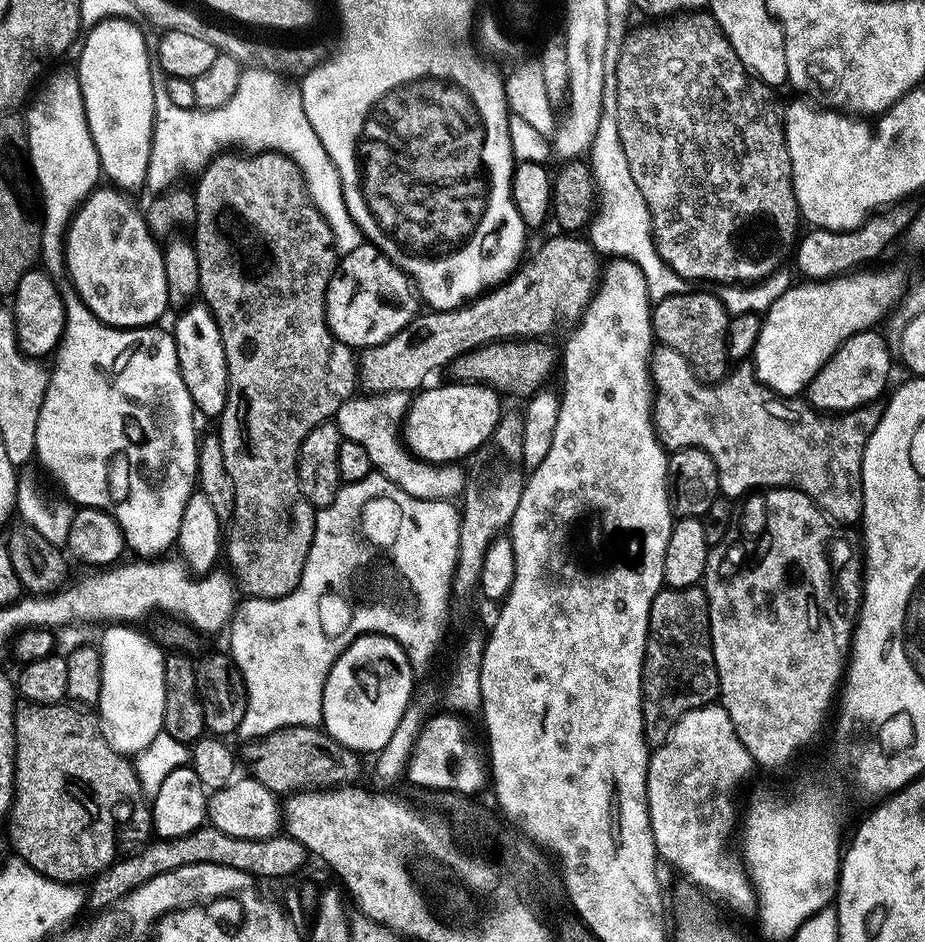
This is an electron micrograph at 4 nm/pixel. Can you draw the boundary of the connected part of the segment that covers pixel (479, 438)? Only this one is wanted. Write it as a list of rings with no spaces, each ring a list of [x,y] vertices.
[[[479,382],[455,383],[445,388],[429,387],[411,401],[406,417],[406,447],[425,464],[452,466],[464,462],[460,460],[474,455],[493,439],[501,420],[502,396],[497,389]]]

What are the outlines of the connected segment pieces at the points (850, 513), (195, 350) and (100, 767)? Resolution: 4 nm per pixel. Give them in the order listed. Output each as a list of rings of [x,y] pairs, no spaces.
[[[663,346],[657,347],[653,351],[650,367],[652,369],[652,383],[654,385],[654,411],[652,421],[656,423],[656,436],[659,438],[660,443],[664,445],[669,453],[681,452],[687,448],[697,448],[706,454],[710,454],[710,458],[714,458],[714,462],[718,466],[720,491],[727,499],[736,502],[739,501],[739,496],[744,496],[747,492],[757,491],[756,493],[759,493],[761,490],[771,490],[774,488],[792,488],[794,491],[801,492],[810,497],[820,507],[820,511],[828,517],[829,521],[835,522],[837,525],[839,525],[838,523],[859,525],[863,521],[864,459],[866,458],[866,446],[870,442],[874,430],[878,430],[878,422],[884,417],[884,408],[879,403],[869,404],[866,408],[859,408],[853,412],[845,412],[843,414],[821,414],[812,407],[811,403],[805,402],[803,399],[777,396],[775,392],[771,392],[768,388],[764,387],[756,379],[756,369],[751,363],[741,363],[737,367],[740,368],[737,372],[735,369],[731,375],[719,382],[705,382],[697,375],[693,366],[689,364],[688,360],[682,354],[674,349]]]
[[[203,302],[193,303],[177,316],[180,317],[176,320],[174,335],[186,390],[190,390],[190,398],[196,404],[197,413],[201,417],[219,418],[226,410],[228,401],[228,367],[218,322],[207,304]]]
[[[65,702],[58,706],[38,706],[24,704],[16,714],[17,760],[16,760],[16,795],[13,798],[12,811],[8,815],[6,833],[15,855],[33,867],[38,874],[52,879],[56,883],[83,885],[95,881],[104,875],[121,855],[120,847],[128,840],[128,852],[135,854],[145,846],[153,843],[152,804],[144,796],[142,782],[136,773],[136,765],[131,759],[121,756],[111,748],[101,721],[91,711]]]

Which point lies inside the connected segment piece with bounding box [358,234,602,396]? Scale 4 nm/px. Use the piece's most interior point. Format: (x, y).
(554, 293)

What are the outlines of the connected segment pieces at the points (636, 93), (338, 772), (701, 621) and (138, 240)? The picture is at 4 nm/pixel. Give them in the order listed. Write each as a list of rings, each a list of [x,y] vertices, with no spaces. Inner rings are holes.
[[[681,14],[671,18],[661,19],[659,22],[652,22],[649,28],[640,28],[632,30],[628,34],[628,40],[625,42],[625,48],[622,50],[622,60],[618,66],[618,90],[614,95],[617,102],[618,110],[618,126],[620,127],[620,137],[622,138],[622,146],[626,158],[630,162],[630,174],[634,174],[634,182],[638,186],[638,190],[643,194],[646,201],[651,204],[652,211],[652,227],[656,237],[656,249],[658,254],[663,258],[665,264],[673,269],[682,279],[689,282],[696,280],[705,280],[708,284],[718,284],[717,286],[753,286],[765,281],[769,276],[774,275],[777,270],[785,263],[784,255],[797,243],[798,237],[801,235],[800,224],[802,225],[802,217],[800,215],[800,207],[796,201],[796,192],[792,188],[792,163],[790,162],[790,150],[788,149],[788,134],[786,131],[786,108],[780,105],[780,96],[775,87],[771,84],[764,84],[762,81],[755,79],[748,67],[738,58],[738,54],[730,46],[730,42],[724,37],[724,31],[721,30],[720,24],[716,21],[715,16],[711,14]],[[695,192],[701,192],[700,200],[696,200],[693,204],[684,204],[691,198]]]
[[[289,726],[277,730],[264,739],[249,743],[248,764],[252,767],[251,779],[256,780],[266,790],[276,793],[277,797],[287,798],[293,794],[310,792],[313,790],[343,790],[349,786],[356,786],[361,783],[360,775],[364,772],[364,764],[359,755],[344,748],[333,736],[317,728],[301,728]]]
[[[703,587],[666,588],[655,599],[642,686],[644,734],[654,750],[667,742],[683,717],[719,701],[720,675],[713,652],[708,596]]]
[[[101,186],[80,205],[68,227],[66,264],[68,260],[68,272],[76,287],[75,295],[95,314],[97,320],[109,328],[135,330],[159,325],[160,319],[170,312],[170,305],[163,247],[148,229],[145,213],[140,208],[136,209],[135,202],[128,196],[131,195],[115,186]]]

